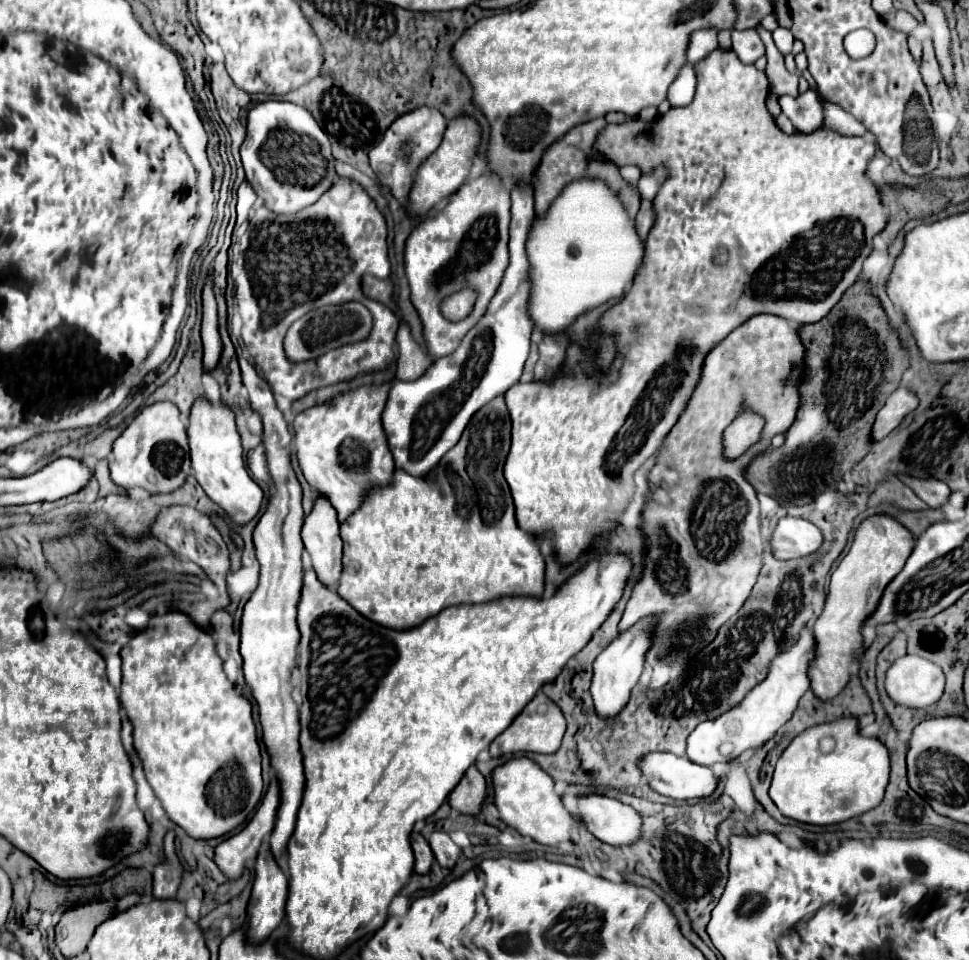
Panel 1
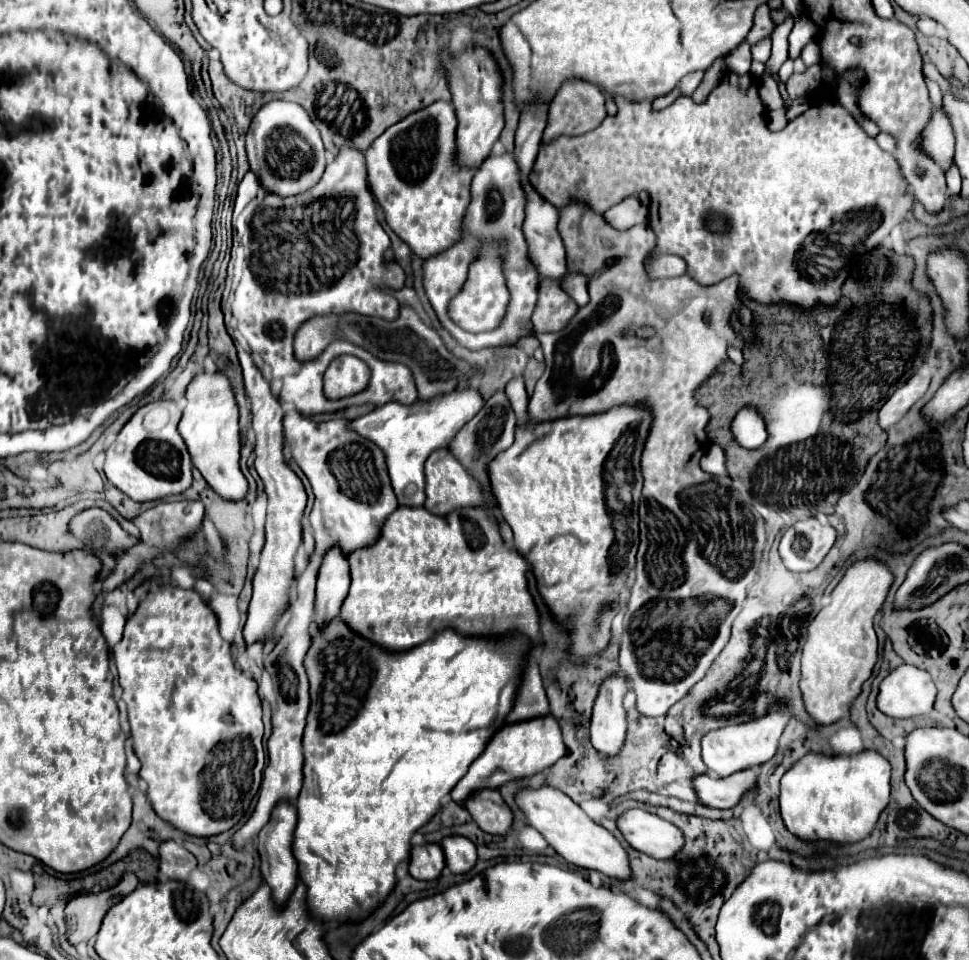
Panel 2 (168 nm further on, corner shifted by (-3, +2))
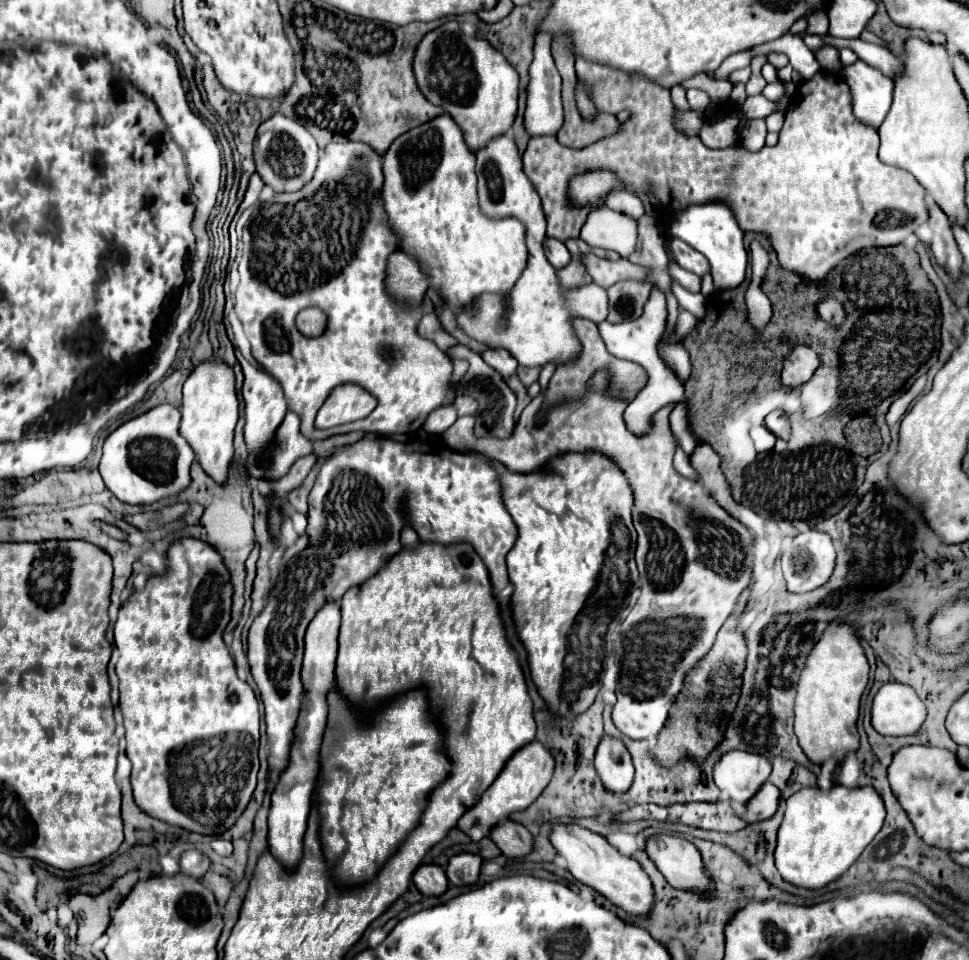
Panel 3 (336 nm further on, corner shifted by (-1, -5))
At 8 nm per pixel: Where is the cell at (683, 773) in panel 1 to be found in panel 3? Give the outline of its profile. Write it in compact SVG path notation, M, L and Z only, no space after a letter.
M765 782L759 788L759 792L755 792L755 796L745 804L745 810L739 814L739 818L745 820L747 824L765 820L777 810L777 802L779 802L779 790L771 782Z

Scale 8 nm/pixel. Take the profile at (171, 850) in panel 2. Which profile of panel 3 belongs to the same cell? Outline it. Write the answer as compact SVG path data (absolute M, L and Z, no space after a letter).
M187 850L181 854L179 866L181 866L183 874L187 874L191 878L201 878L209 868L209 860L199 850Z

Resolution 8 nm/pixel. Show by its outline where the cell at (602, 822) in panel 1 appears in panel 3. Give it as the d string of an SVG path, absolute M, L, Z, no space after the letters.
M655 834L645 840L645 852L673 888L687 888L711 896L713 884L703 872L701 854L681 836Z

